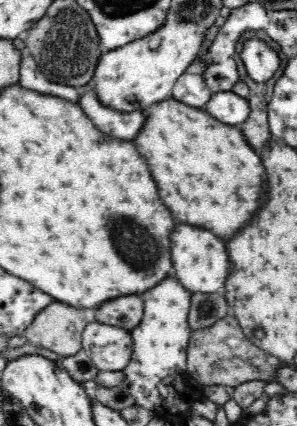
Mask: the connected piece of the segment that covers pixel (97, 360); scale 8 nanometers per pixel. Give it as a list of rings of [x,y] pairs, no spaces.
[[[95,321],[83,333],[83,349],[98,370],[123,371],[131,359],[133,339],[124,328]]]

